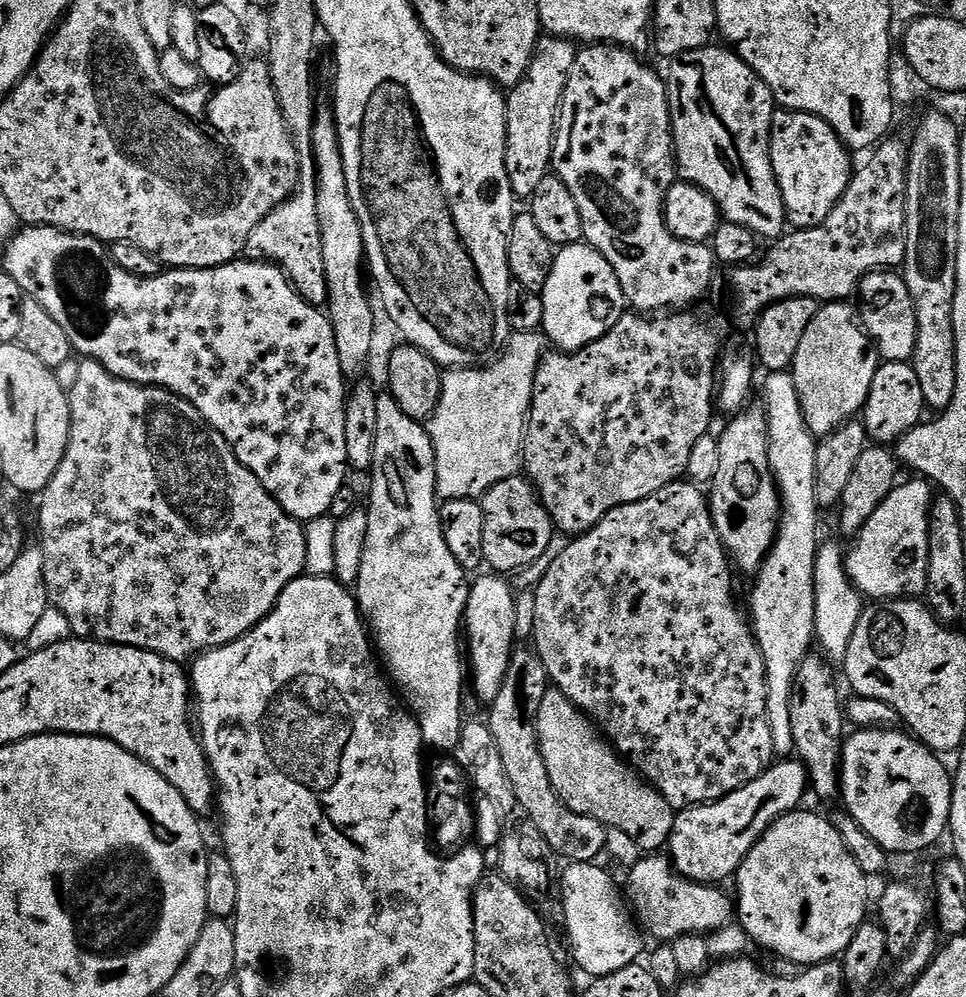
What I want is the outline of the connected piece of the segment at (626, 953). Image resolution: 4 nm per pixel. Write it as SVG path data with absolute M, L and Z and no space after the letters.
M569 863L562 874L564 918L579 968L590 978L609 976L637 963L644 950L644 934L627 908L613 878L597 863Z

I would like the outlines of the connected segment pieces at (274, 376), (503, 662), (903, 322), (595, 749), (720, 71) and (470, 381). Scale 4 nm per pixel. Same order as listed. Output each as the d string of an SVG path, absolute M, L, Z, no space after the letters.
M43 226L21 227L8 241L2 255L4 255L3 271L8 272L10 278L18 282L18 286L22 286L25 297L46 306L46 311L53 316L54 322L58 322L58 326L66 330L66 338L70 338L73 349L81 357L97 360L107 372L120 376L123 380L167 388L176 396L190 401L200 412L201 418L218 434L222 434L242 466L248 467L257 476L258 481L262 482L262 486L266 486L266 490L280 503L282 510L286 510L288 516L293 516L301 522L309 522L329 515L335 495L346 484L344 475L350 472L344 413L346 377L338 358L338 346L331 319L319 307L305 302L304 297L289 282L282 269L277 268L275 264L240 258L231 264L224 264L221 268L173 268L154 276L136 276L116 264L105 241L97 240L95 236L79 236L76 232L66 232L62 228Z
M487 574L471 585L468 593L468 609L464 612L466 625L466 656L470 661L470 688L476 691L484 706L493 704L504 686L508 669L514 663L512 646L515 638L516 599L514 588L503 575Z
M896 270L872 272L860 284L859 296L858 315L876 351L885 361L894 364L911 361L916 349L916 301L912 300L903 275Z
M558 690L551 691L545 691L540 696L536 733L542 750L542 762L546 762L546 774L550 774L550 782L562 802L570 810L594 818L607 829L617 828L630 834L630 838L634 838L642 850L663 849L675 833L677 809L672 808L657 788L625 763L620 753L601 735L595 723L572 704L566 694Z
M728 46L714 47L682 53L671 61L668 76L666 72L676 167L687 183L698 186L713 200L725 221L732 217L732 212L726 214L726 210L732 210L734 206L737 226L749 228L757 237L765 236L772 242L785 235L790 224L788 207L784 204L772 165L772 117L776 115L778 105L770 86L762 82L759 74L741 56Z
M541 331L515 332L494 364L486 368L449 369L443 375L439 404L426 424L435 450L436 493L441 501L479 499L499 481L517 475L522 464L524 429L532 407L534 378L547 344Z

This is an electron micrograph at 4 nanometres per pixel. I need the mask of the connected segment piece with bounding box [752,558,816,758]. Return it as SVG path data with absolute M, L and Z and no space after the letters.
M765 558L763 563L768 568L760 566L756 576L758 582L752 596L752 620L767 670L768 718L775 734L774 748L777 757L786 758L795 751L789 720L795 679L815 637L815 572L772 572L772 560Z

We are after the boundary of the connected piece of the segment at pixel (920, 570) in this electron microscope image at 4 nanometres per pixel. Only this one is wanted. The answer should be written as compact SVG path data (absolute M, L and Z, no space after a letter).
M912 479L916 480L910 481L909 484L901 483L893 488L882 502L882 506L874 510L863 531L855 537L856 545L853 546L852 553L850 551L847 553L847 576L857 591L869 601L920 598L929 588L928 558L931 554L929 529L934 495L932 496L933 489L923 479Z

